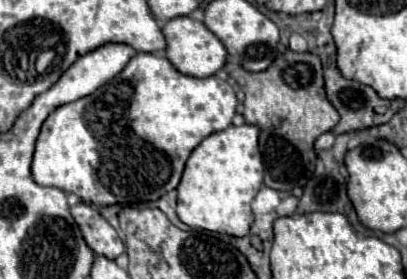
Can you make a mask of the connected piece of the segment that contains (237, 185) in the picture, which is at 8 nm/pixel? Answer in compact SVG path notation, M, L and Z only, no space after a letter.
M230 125L224 131L208 135L190 155L184 167L184 175L178 185L178 207L176 213L182 223L186 223L192 229L206 229L206 231L216 231L216 233L226 233L232 237L244 237L250 233L250 225L254 221L250 203L260 191L260 187L265 187L263 177L265 167L262 153L258 149L258 127L256 125Z

